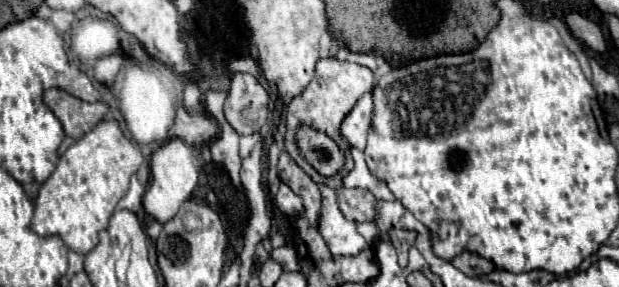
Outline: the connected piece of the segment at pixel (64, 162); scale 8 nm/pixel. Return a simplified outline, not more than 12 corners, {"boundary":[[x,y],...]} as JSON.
{"boundary":[[101,121],[41,185],[31,227],[99,243],[141,151]]}

